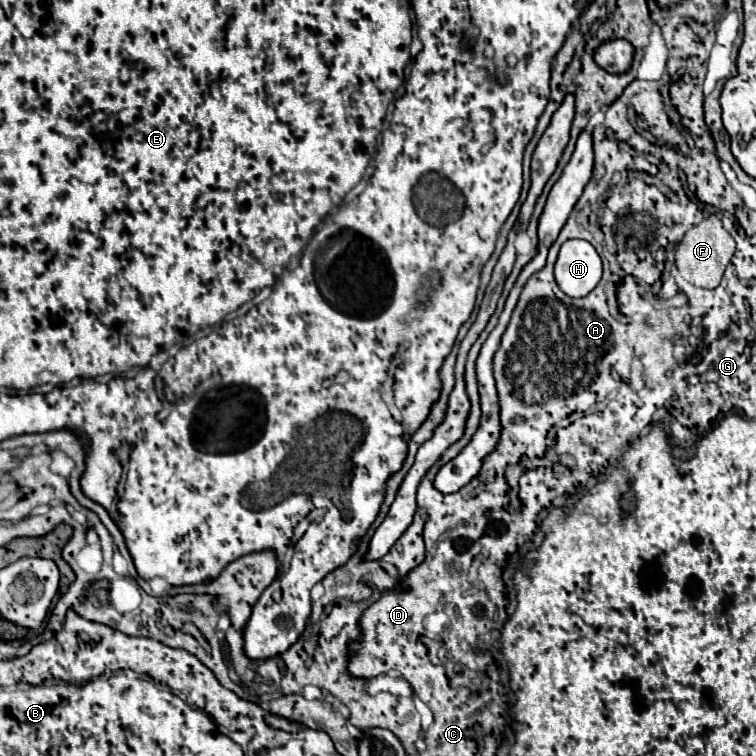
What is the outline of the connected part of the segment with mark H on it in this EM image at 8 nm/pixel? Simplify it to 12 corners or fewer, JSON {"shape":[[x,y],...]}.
{"shape":[[583,239],[565,241],[555,279],[569,297],[601,281],[601,257]]}

